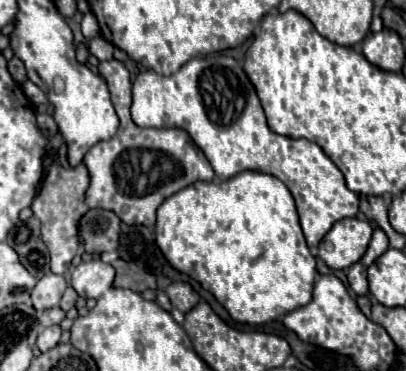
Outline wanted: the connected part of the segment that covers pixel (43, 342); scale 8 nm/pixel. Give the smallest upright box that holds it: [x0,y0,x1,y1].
[38,325,60,351]

